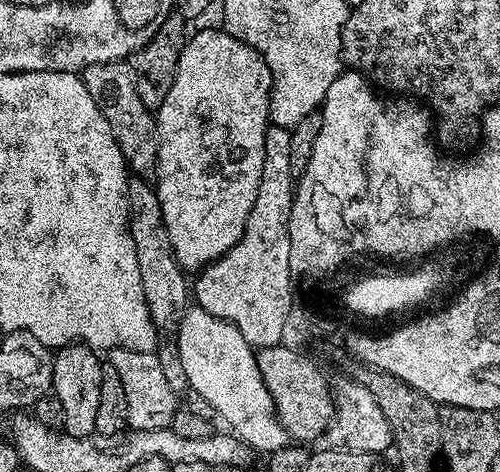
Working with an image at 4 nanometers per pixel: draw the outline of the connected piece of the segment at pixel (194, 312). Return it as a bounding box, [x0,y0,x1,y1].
[174,306,290,452]

